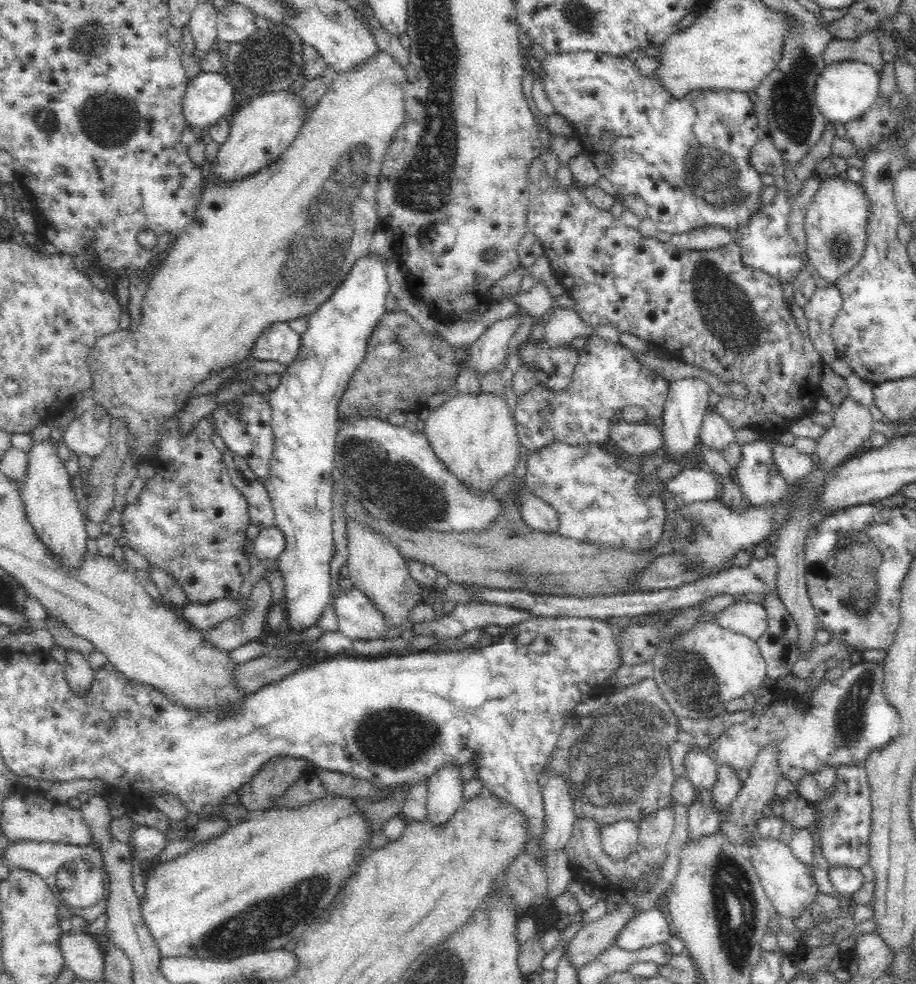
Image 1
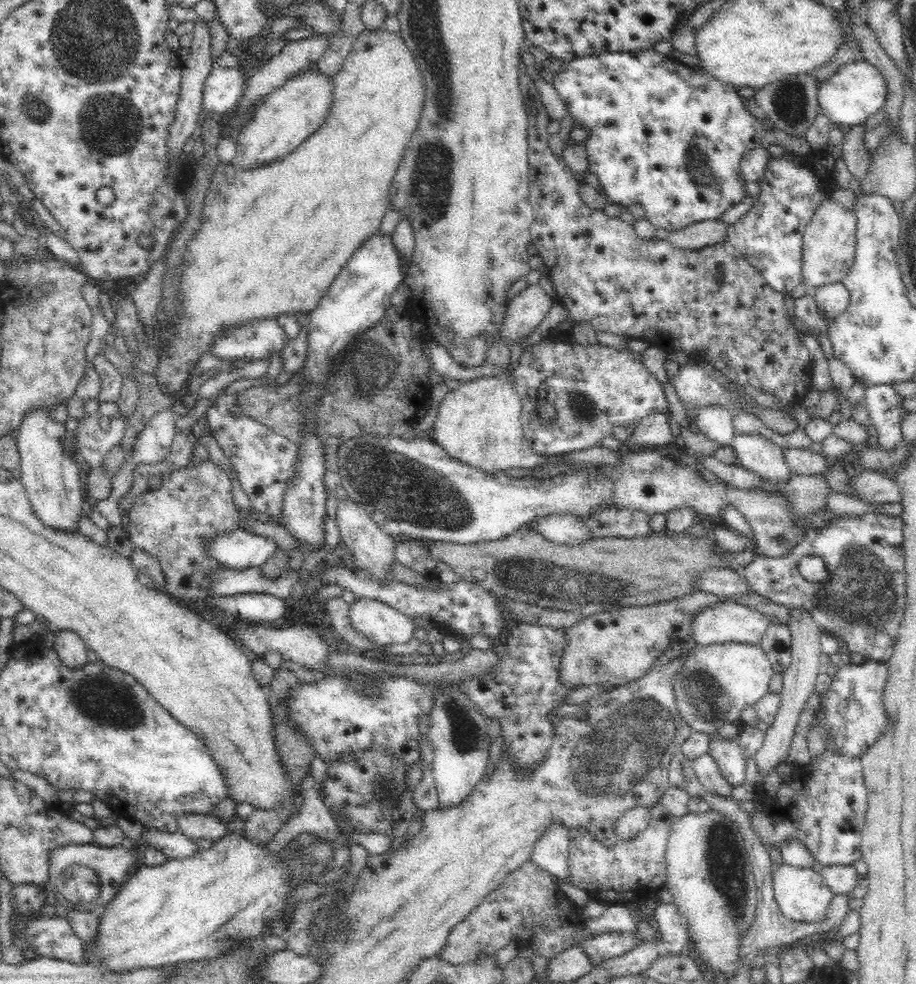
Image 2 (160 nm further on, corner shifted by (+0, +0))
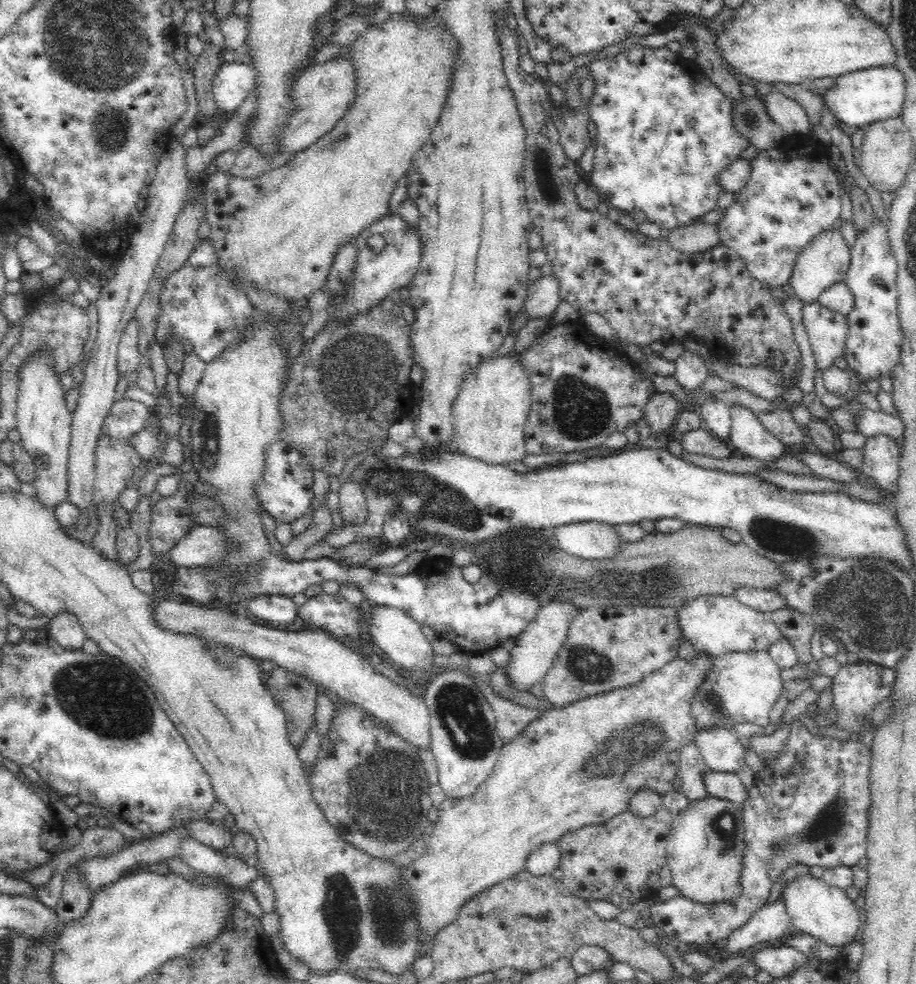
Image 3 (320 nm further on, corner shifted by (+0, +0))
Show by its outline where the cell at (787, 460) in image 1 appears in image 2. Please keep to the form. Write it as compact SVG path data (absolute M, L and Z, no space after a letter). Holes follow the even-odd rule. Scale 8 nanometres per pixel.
M786 447L783 451L793 475L822 475L830 472L832 468L826 461L826 455L817 447L808 449Z

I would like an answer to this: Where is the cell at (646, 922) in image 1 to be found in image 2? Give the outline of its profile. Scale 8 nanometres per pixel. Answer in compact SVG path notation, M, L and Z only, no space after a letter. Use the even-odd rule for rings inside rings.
M634 931L631 933L603 933L586 938L580 945L585 956L588 956L589 963L598 966L606 960L623 956L634 949L636 944L641 944L641 941L636 937L636 931Z

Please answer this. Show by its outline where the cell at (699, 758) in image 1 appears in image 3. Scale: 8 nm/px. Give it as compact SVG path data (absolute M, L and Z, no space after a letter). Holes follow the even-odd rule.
M708 769L703 776L708 794L742 805L748 798L747 789L736 772L716 772Z

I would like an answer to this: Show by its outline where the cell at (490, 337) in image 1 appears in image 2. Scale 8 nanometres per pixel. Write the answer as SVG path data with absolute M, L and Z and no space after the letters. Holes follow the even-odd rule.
M529 284L509 300L498 336L506 338L508 345L519 338L527 338L546 318L555 301L539 284Z

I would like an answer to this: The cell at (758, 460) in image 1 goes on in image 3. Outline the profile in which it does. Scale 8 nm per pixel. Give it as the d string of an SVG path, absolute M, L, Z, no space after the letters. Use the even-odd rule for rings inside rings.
M738 404L730 407L731 431L727 443L731 449L740 450L750 458L774 462L784 455L784 446L758 421L756 414Z

